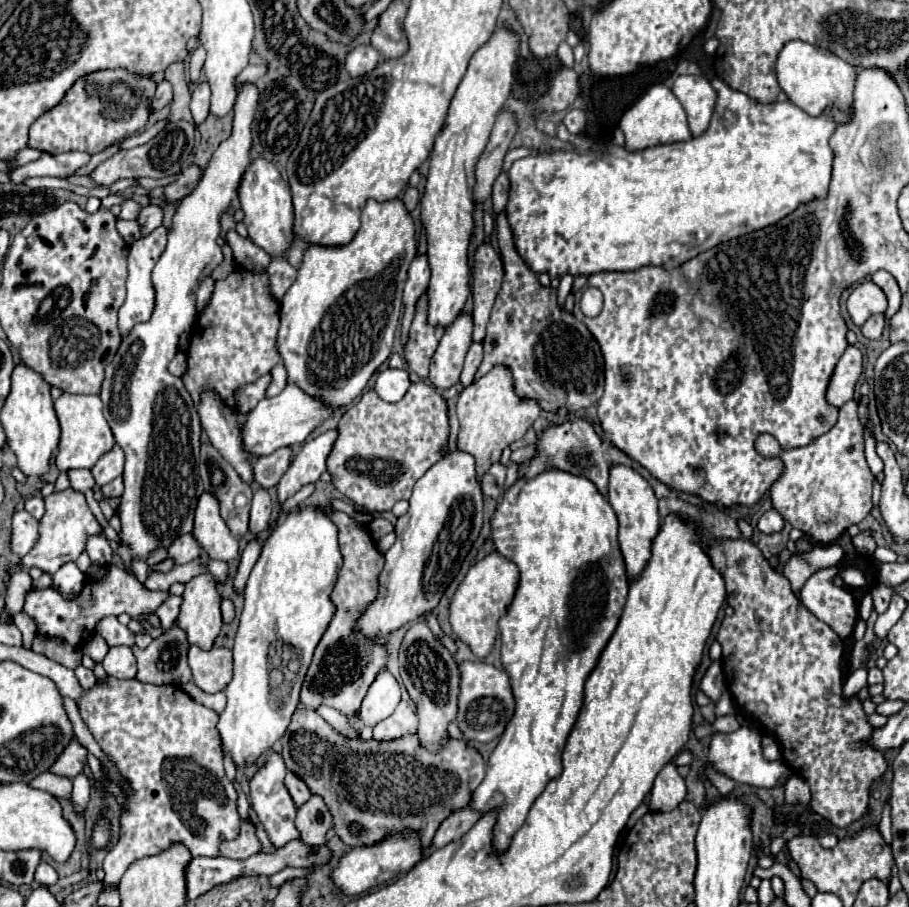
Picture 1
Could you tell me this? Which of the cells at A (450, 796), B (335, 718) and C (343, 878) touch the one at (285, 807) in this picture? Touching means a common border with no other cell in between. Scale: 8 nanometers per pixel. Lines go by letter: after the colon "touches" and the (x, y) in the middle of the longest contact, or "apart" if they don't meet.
A: touches (284, 762)
B: apart
C: apart

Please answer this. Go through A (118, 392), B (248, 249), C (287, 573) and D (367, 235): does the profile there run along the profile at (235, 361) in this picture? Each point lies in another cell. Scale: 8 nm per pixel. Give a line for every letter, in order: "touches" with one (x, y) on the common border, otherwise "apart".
A: touches (188, 390)
B: touches (250, 270)
C: apart
D: touches (276, 333)

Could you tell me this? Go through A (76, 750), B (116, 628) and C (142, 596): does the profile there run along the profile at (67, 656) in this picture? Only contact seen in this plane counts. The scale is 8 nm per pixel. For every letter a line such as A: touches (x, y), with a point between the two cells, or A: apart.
A: apart
B: apart
C: touches (60, 639)

